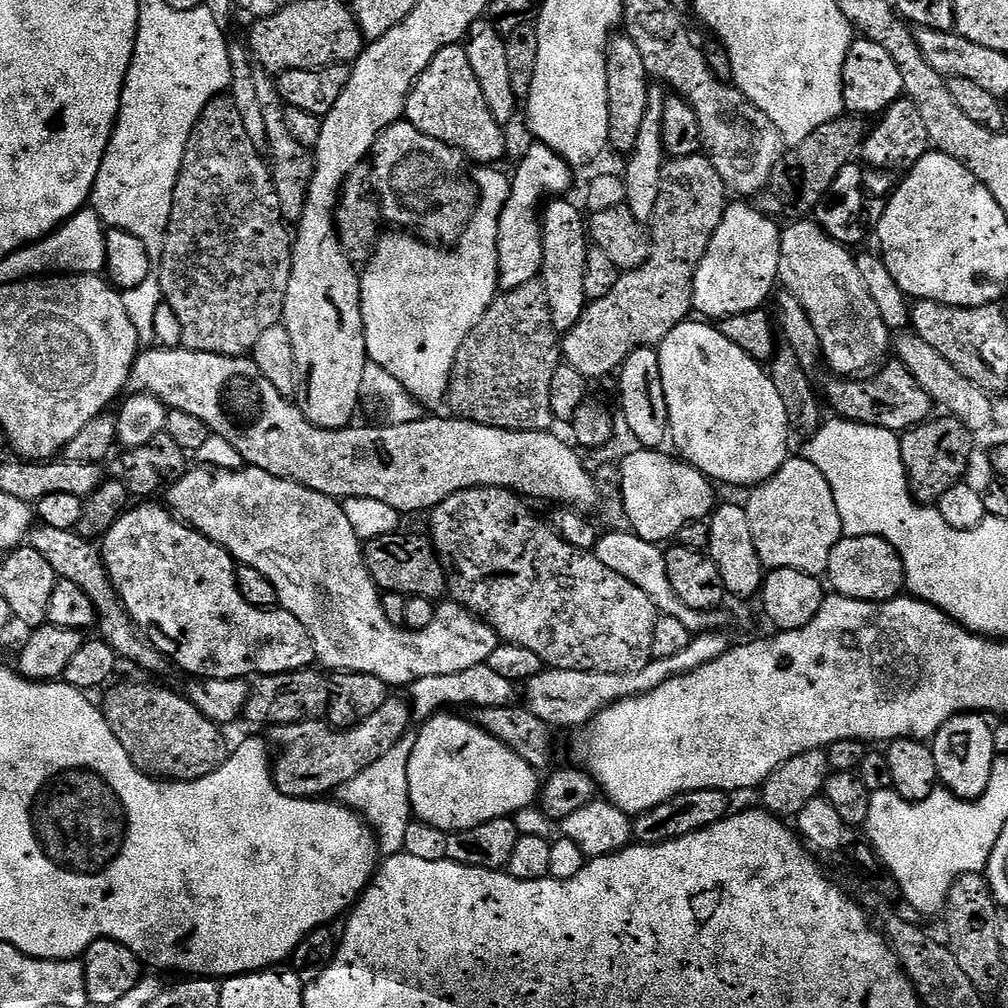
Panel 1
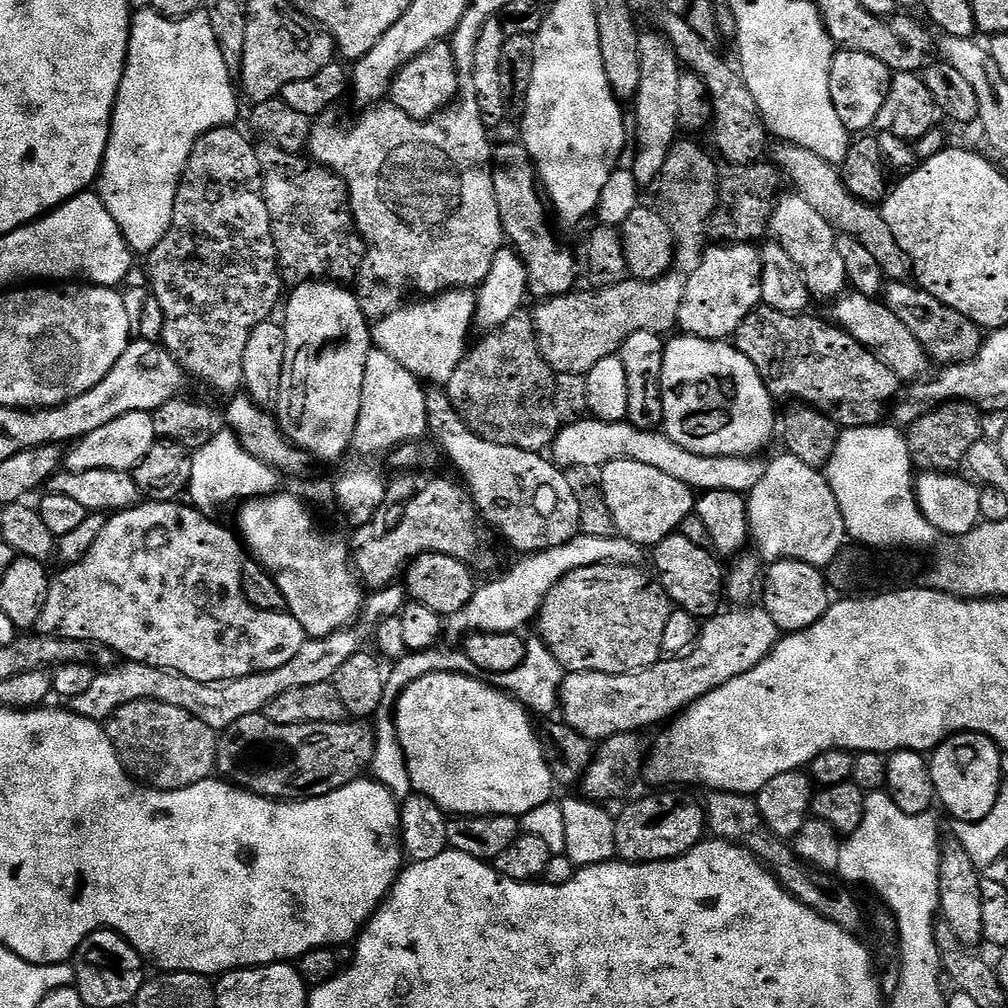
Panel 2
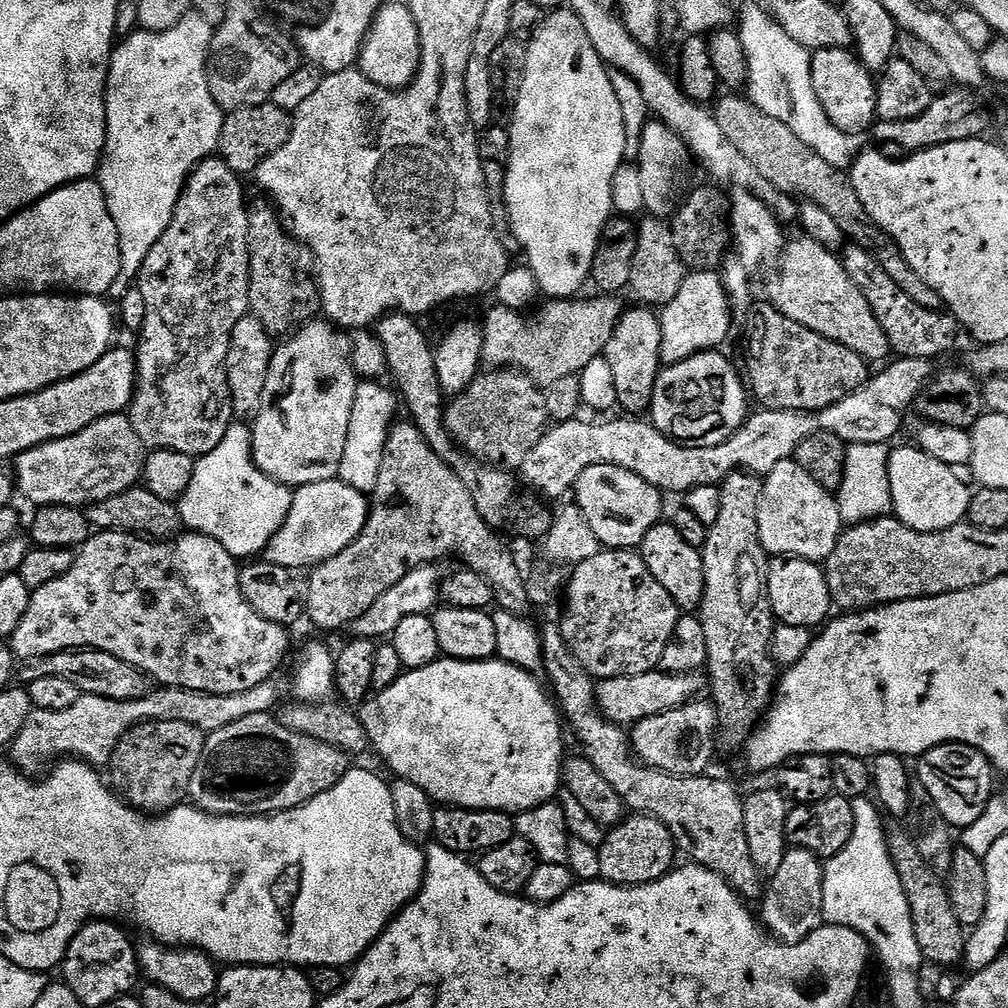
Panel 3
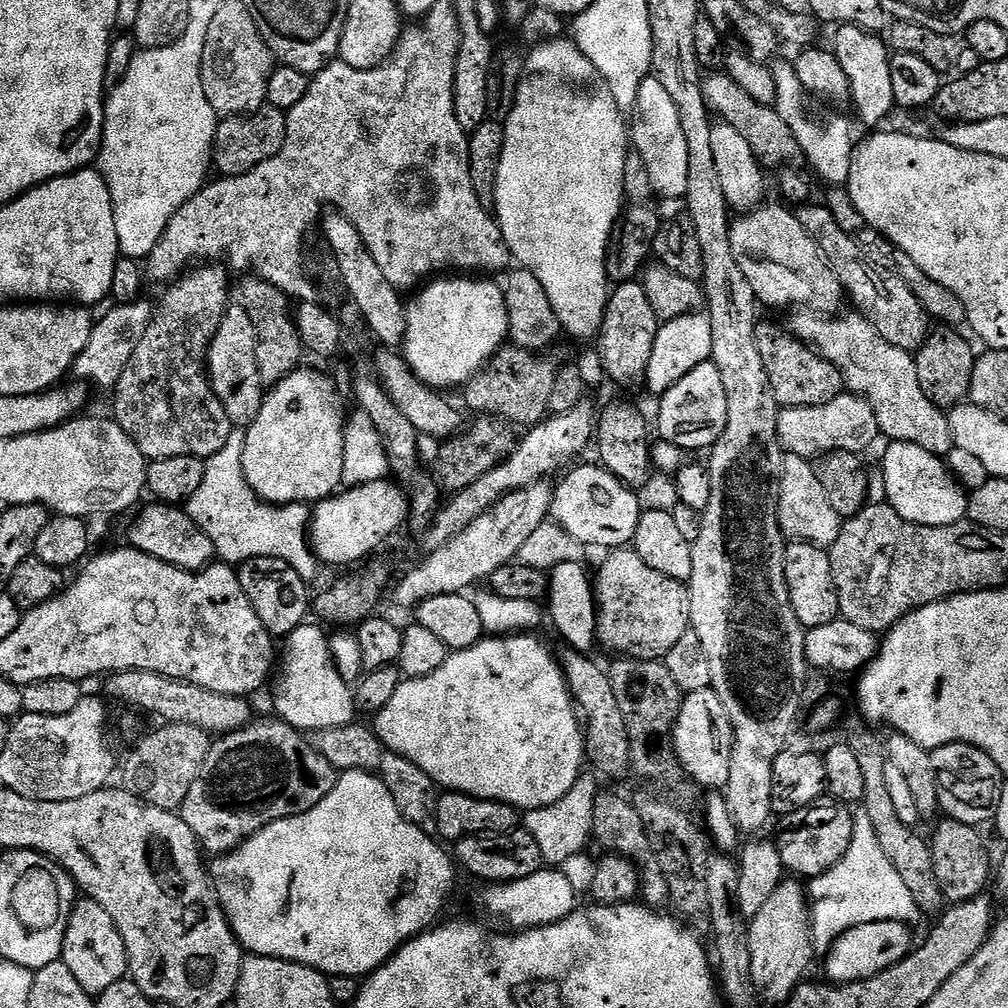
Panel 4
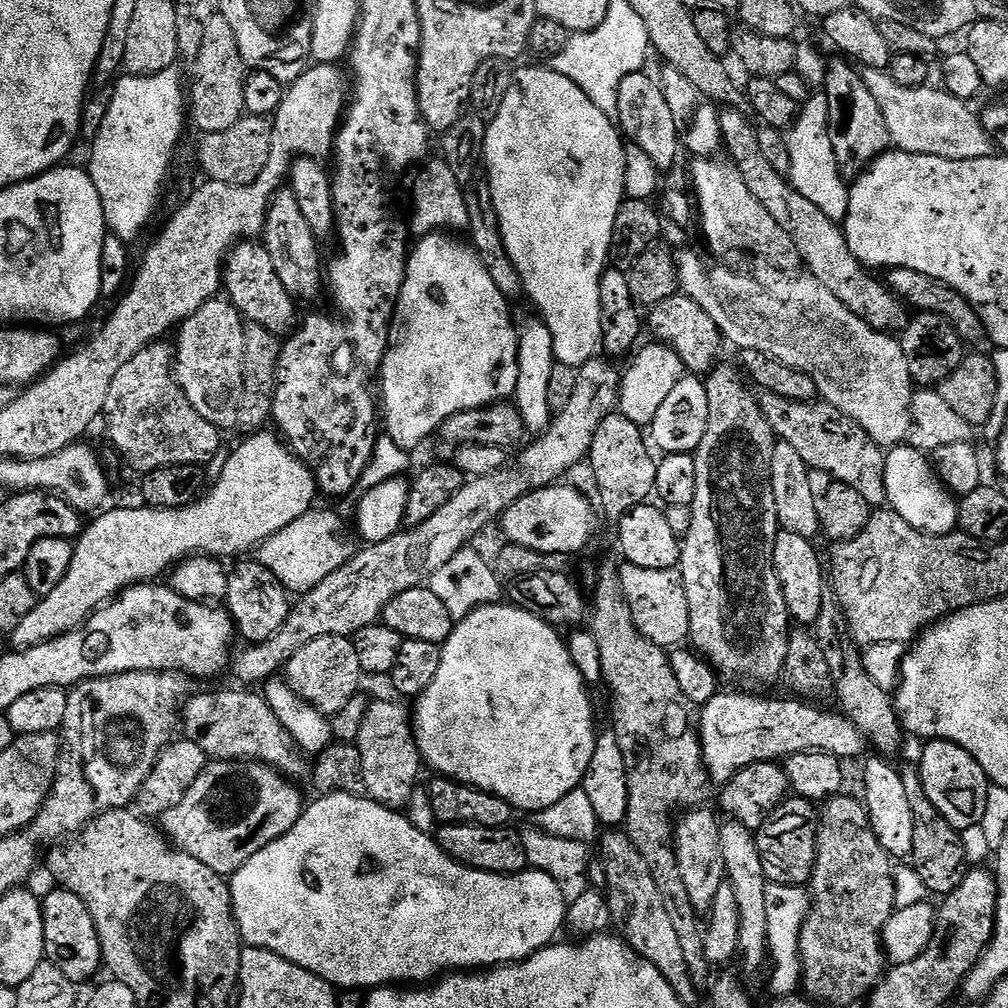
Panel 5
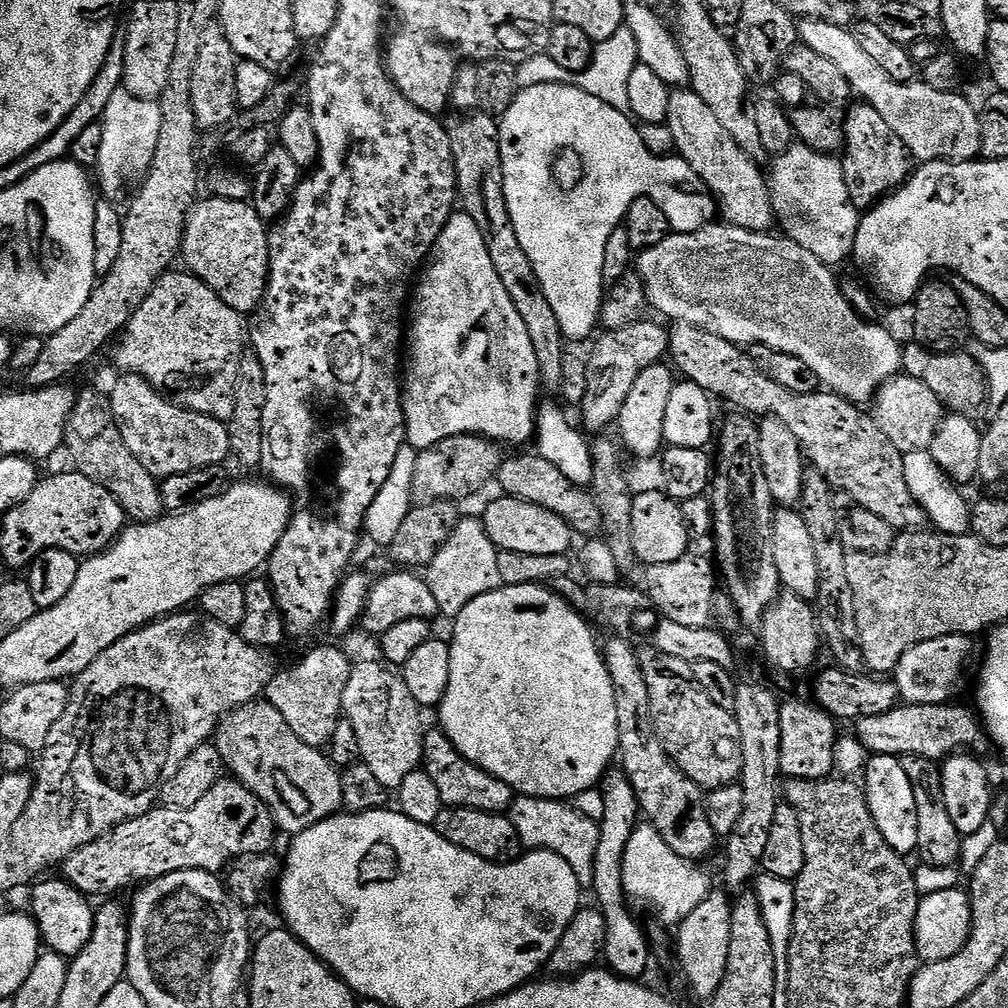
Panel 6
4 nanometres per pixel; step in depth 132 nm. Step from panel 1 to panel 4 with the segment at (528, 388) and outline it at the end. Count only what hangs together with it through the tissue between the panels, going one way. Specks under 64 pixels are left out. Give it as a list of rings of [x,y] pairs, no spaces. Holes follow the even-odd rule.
[[[480,416],[473,420],[476,421],[473,424],[471,421],[463,434],[443,441],[438,460],[430,465],[431,475],[441,493],[455,494],[466,490],[466,486],[478,482],[478,478],[482,478],[482,474],[497,468],[517,446],[517,433],[512,433],[515,431],[505,421],[491,416]]]

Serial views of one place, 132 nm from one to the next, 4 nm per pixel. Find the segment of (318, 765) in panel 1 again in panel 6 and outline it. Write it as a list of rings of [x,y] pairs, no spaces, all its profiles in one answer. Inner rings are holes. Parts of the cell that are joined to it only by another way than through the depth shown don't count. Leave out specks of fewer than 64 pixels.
[[[222,778],[194,806],[154,806],[149,812],[122,822],[94,842],[74,850],[64,860],[62,876],[89,898],[108,898],[119,888],[131,889],[132,880],[147,882],[195,868],[223,873],[238,858],[271,853],[276,836],[276,819],[266,802],[239,780]]]

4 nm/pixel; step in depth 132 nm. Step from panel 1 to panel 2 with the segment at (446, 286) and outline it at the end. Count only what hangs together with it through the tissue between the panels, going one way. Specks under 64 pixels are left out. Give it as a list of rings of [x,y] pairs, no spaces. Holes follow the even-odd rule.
[[[453,290],[450,292],[441,292],[438,296],[431,298],[417,299],[417,304],[411,302],[405,303],[398,310],[394,310],[388,316],[383,316],[375,321],[372,328],[372,343],[379,351],[390,354],[394,362],[401,366],[406,366],[410,374],[417,376],[422,382],[428,380],[432,386],[446,386],[458,370],[458,362],[462,362],[466,351],[464,339],[468,336],[468,331],[473,331],[474,321],[476,319],[476,292],[472,290]]]

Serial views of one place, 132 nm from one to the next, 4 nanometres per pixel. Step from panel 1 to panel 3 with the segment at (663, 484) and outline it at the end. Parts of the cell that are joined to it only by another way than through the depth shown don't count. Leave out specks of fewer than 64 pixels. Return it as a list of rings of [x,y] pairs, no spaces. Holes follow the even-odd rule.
[[[613,464],[590,466],[576,480],[574,503],[582,510],[590,530],[599,538],[601,545],[608,550],[636,550],[650,534],[655,524],[661,523],[664,500],[660,489],[646,482],[638,474]]]

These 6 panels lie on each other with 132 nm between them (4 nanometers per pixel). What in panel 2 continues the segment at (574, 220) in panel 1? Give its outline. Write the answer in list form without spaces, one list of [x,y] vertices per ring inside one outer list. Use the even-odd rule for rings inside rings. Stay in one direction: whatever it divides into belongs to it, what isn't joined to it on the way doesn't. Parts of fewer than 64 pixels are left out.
[[[508,140],[505,144],[497,143],[493,147],[492,181],[494,198],[498,202],[498,214],[507,243],[520,255],[528,271],[529,293],[533,297],[536,295],[537,301],[543,302],[573,291],[577,287],[578,260],[572,257],[570,249],[560,245],[559,238],[552,233],[553,221],[546,207],[541,185],[538,183],[536,165],[533,164],[523,143],[516,141],[515,144],[514,141]]]

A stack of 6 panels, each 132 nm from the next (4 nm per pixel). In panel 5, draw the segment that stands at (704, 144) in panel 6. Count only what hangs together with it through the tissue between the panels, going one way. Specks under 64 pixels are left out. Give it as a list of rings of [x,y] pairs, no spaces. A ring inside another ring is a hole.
[[[696,158],[692,164],[692,176],[700,190],[698,196],[698,218],[704,222],[704,234],[712,244],[725,244],[728,248],[768,248],[786,240],[786,233],[750,194],[739,168],[731,159]],[[701,214],[701,216],[700,216]]]

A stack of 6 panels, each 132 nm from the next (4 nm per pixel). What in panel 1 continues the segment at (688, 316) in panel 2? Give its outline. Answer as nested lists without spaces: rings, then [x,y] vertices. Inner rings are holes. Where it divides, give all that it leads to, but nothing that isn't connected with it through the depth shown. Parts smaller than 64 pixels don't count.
[[[729,203],[694,274],[692,307],[712,322],[763,309],[772,287],[777,287],[780,278],[781,225],[776,225],[777,221],[767,212],[748,204],[751,203]]]

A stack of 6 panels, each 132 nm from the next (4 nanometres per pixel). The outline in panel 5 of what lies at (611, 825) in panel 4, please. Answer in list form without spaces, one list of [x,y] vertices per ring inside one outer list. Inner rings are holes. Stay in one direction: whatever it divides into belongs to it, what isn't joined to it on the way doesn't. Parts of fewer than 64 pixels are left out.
[[[608,830],[599,837],[600,856],[604,873],[608,879],[607,895],[613,909],[625,908],[628,913],[624,916],[624,932],[629,944],[649,960],[678,994],[680,1001],[686,1006],[692,1006],[702,998],[697,991],[691,974],[687,970],[685,955],[682,954],[681,940],[674,930],[671,908],[662,898],[662,890],[658,890],[658,882],[654,882],[654,874],[642,856],[642,850],[629,838],[627,831]]]

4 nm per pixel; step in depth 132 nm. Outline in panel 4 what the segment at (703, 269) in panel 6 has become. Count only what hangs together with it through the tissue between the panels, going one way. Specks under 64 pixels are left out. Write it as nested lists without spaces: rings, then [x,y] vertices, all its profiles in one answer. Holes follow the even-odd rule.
[[[804,310],[796,315],[800,316],[792,320],[791,335],[835,366],[849,393],[867,400],[876,415],[876,424],[885,437],[889,436],[889,441],[922,446],[930,454],[947,457],[954,446],[948,418],[945,409],[935,408],[930,398],[922,394],[913,353],[890,346],[866,317],[859,314],[825,318]]]

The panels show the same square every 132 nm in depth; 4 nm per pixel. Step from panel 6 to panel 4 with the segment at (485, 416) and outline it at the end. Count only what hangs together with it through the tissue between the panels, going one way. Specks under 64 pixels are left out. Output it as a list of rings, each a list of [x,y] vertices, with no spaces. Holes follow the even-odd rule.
[[[436,278],[425,283],[406,304],[406,334],[402,345],[402,355],[413,375],[437,390],[456,388],[468,383],[480,373],[481,368],[505,347],[509,339],[507,310],[504,289],[500,284],[491,284],[488,278]]]

